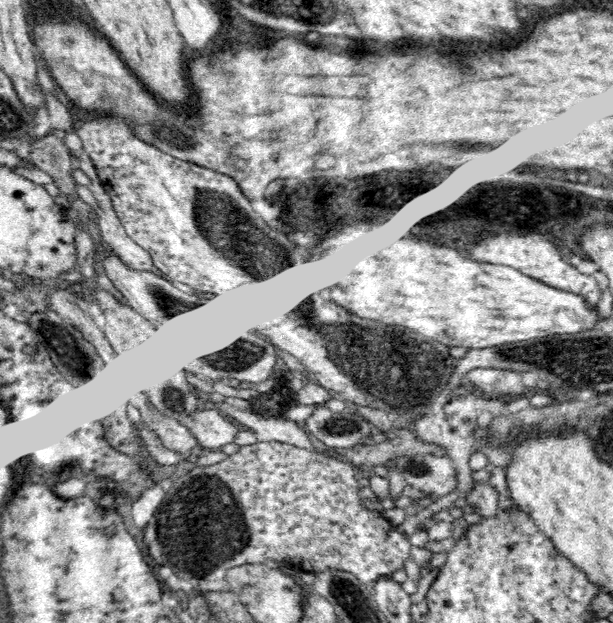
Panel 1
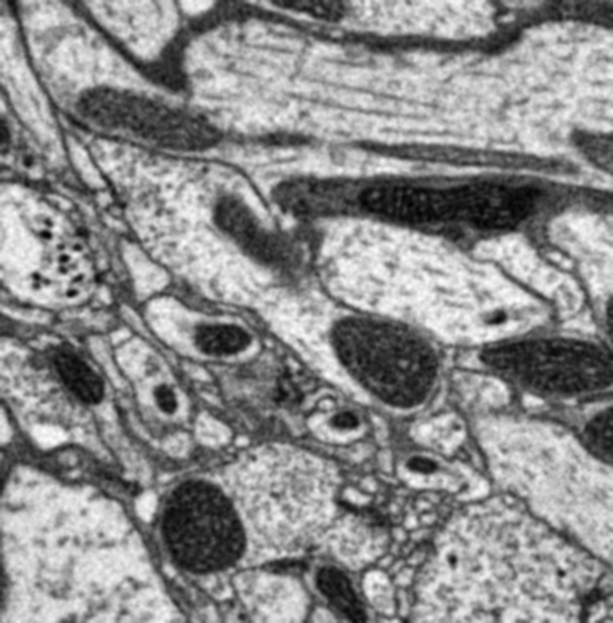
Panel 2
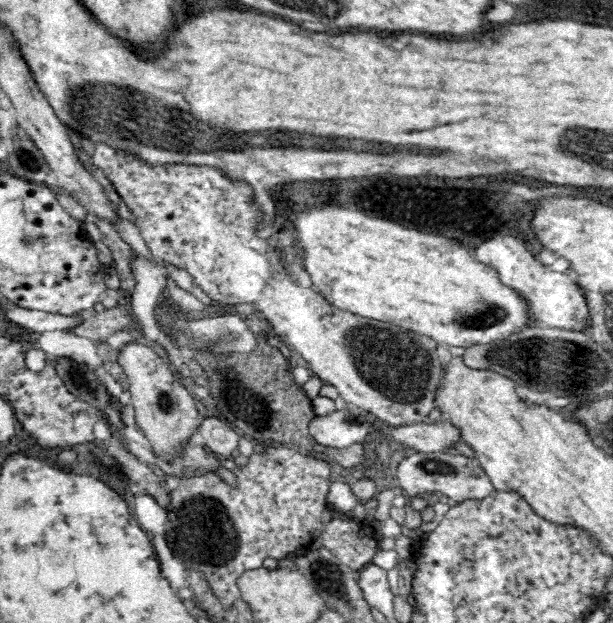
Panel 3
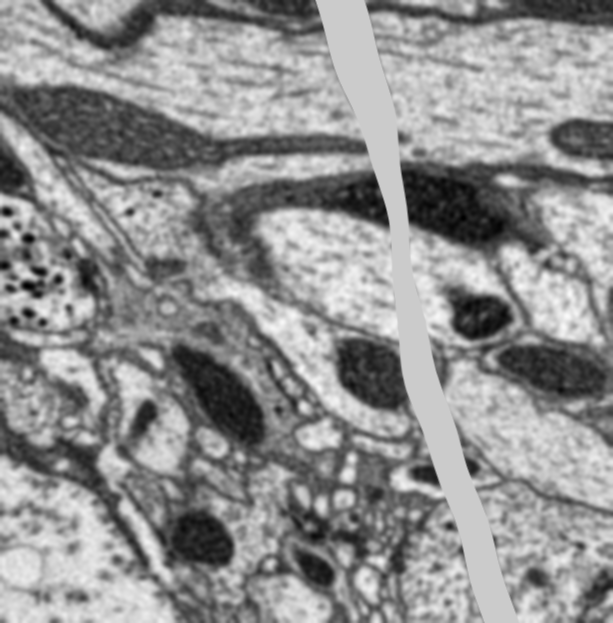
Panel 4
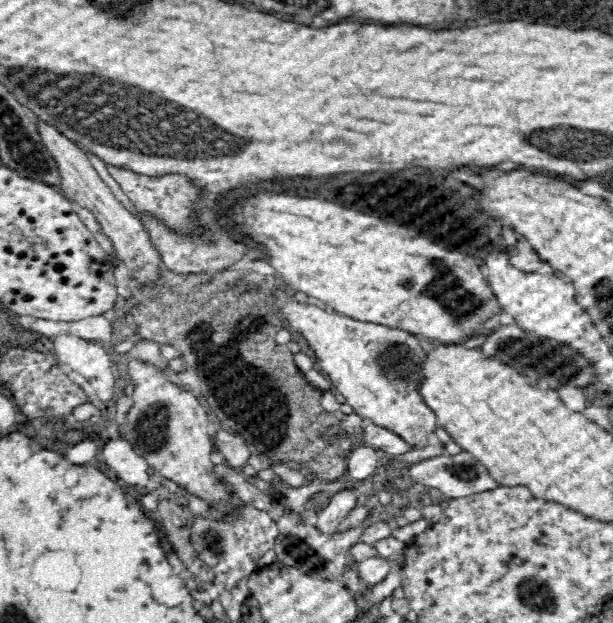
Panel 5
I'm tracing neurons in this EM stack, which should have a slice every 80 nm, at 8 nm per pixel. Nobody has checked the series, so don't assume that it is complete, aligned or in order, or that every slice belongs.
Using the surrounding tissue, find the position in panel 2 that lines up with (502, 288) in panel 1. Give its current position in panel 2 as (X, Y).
(488, 284)

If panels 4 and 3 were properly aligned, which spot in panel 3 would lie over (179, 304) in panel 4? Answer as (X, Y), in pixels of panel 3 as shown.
(201, 298)

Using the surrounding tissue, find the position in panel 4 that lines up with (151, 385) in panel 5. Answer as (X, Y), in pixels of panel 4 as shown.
(138, 392)

